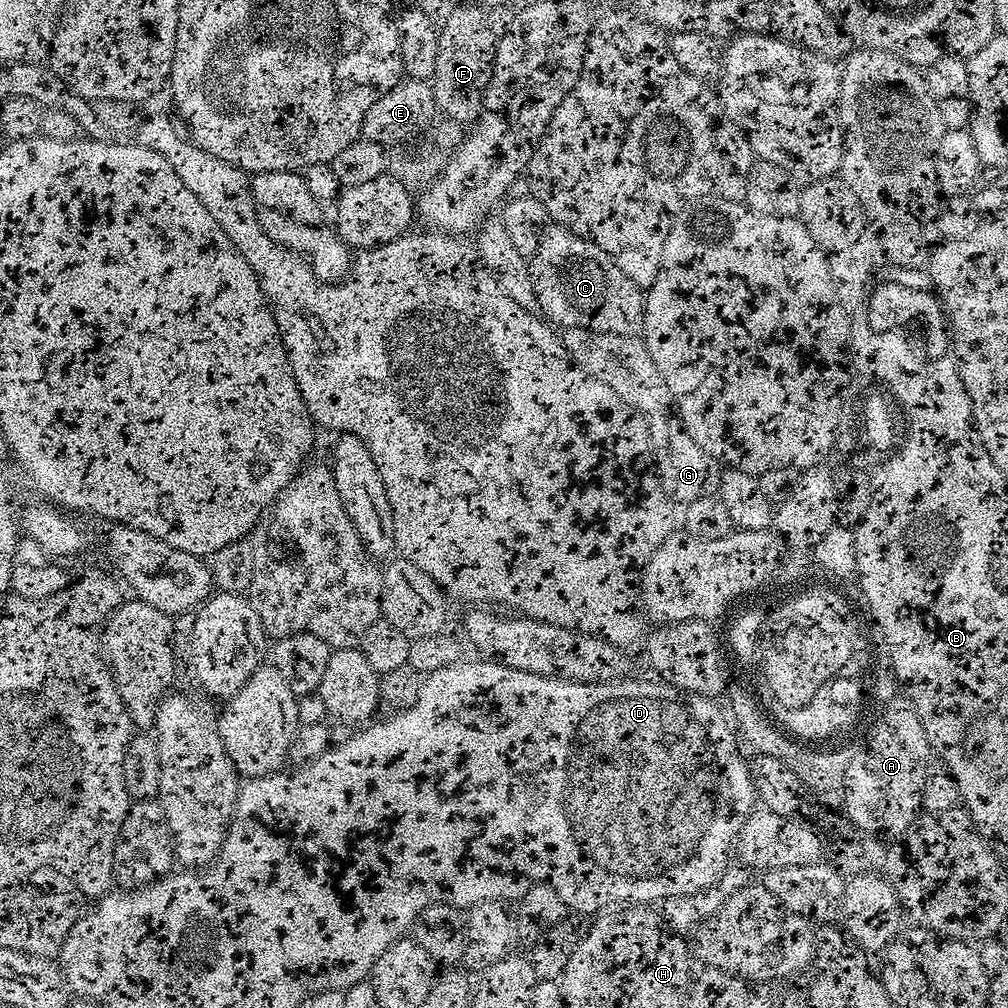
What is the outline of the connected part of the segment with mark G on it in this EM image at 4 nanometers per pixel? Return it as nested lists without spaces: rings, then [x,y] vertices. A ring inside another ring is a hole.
[[[565,328],[562,332],[562,339],[566,354],[577,368],[581,368],[588,376],[598,378],[598,382],[606,382],[606,386],[610,386],[610,390],[614,390],[614,394],[621,396],[634,411],[641,414],[653,412],[653,416],[647,417],[648,436],[652,440],[650,456],[654,461],[654,471],[656,477],[660,479],[662,490],[673,505],[683,506],[695,502],[697,498],[706,498],[719,493],[722,471],[720,461],[715,460],[710,454],[706,454],[706,450],[702,450],[702,446],[698,446],[698,442],[694,442],[694,438],[690,438],[690,434],[686,434],[679,415],[674,414],[677,406],[676,399],[670,394],[670,386],[666,386],[662,374],[658,374],[658,366],[654,366],[654,362],[650,358],[650,350],[646,350],[646,342],[640,336],[602,334],[585,328]]]

